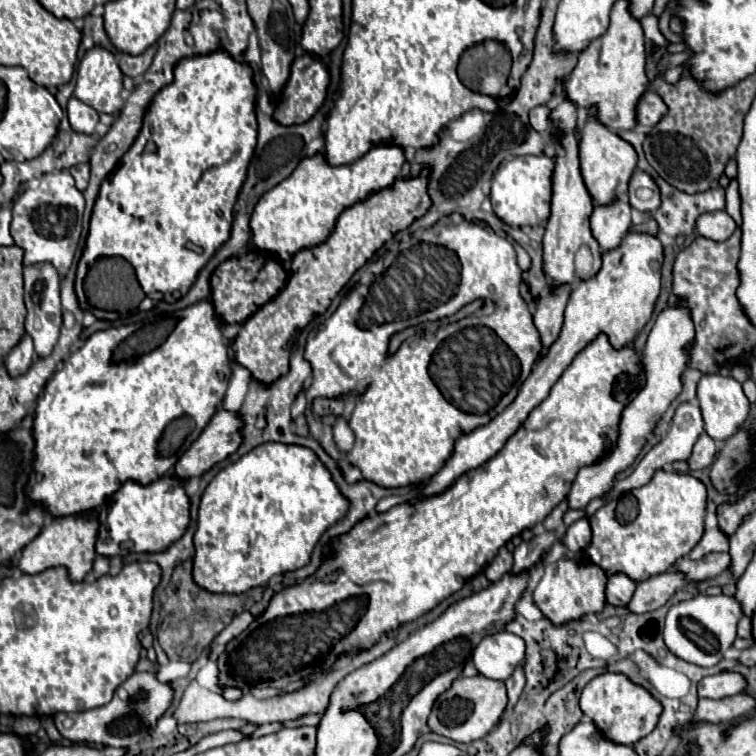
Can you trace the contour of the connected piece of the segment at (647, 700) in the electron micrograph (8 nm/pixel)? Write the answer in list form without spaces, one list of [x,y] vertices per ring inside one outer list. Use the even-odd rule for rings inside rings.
[[[602,673],[594,677],[580,695],[580,707],[584,715],[588,715],[604,737],[622,745],[634,745],[642,737],[646,737],[658,723],[662,713],[662,703],[652,697],[648,689],[632,683],[624,673]]]

